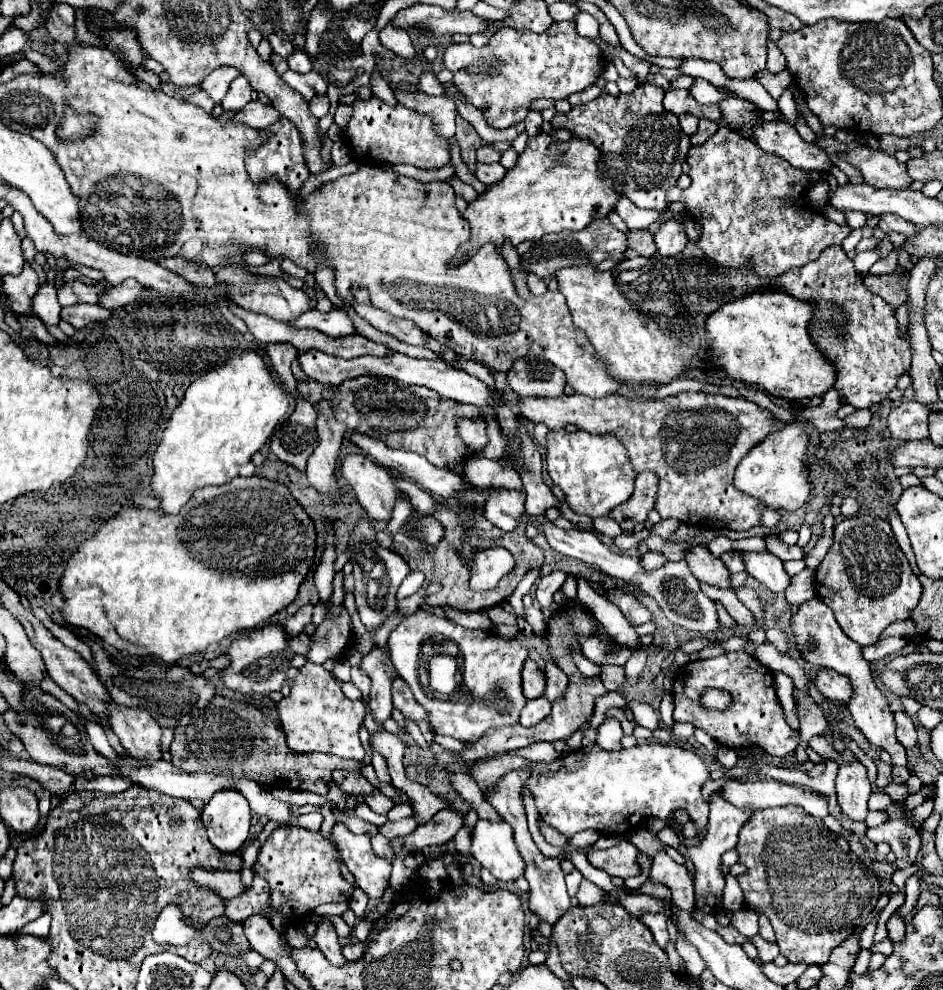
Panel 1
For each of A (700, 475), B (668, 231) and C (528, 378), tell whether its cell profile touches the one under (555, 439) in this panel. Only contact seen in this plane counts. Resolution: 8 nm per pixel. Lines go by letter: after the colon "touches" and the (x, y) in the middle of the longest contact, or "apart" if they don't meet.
A: touches (617, 440)
B: apart
C: apart

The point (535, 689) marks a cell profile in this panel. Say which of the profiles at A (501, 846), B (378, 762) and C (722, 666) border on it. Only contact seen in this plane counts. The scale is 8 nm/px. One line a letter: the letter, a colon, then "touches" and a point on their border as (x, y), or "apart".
A: apart
B: apart
C: apart

